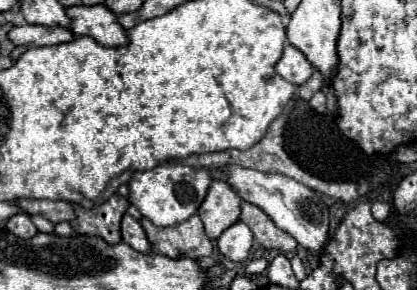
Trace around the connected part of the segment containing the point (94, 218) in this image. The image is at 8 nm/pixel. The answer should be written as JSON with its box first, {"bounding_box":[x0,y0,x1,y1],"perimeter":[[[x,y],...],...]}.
{"bounding_box":[72,194,130,244],"perimeter":[[[114,194],[108,202],[92,210],[84,210],[76,206],[76,220],[72,220],[72,228],[76,234],[102,236],[108,244],[118,244],[122,242],[120,220],[126,214],[128,206],[130,206],[128,198],[124,196],[120,198],[118,194]]]}

